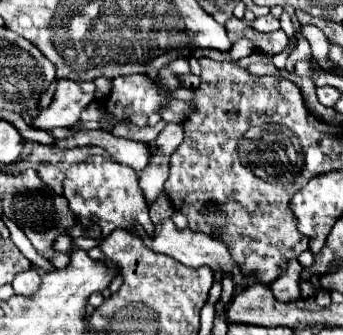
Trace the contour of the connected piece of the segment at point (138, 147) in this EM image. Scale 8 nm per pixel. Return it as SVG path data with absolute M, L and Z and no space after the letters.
M81 130L75 136L55 140L53 150L65 150L65 148L77 148L77 146L99 146L107 150L115 162L123 162L131 166L133 170L143 172L151 158L151 148L143 142L133 142L127 138L117 138L105 130Z

